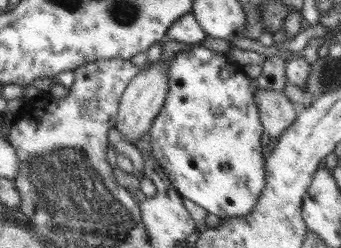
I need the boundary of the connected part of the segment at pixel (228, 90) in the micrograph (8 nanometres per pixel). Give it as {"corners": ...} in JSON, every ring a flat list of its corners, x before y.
{"corners":[[198,44,170,58,168,95,149,129,147,147,152,150,164,174,181,196,220,218,246,217,252,213,266,183,266,154,260,142,263,127,254,101,254,93,259,88,260,80,244,73,241,65,229,61,224,53,214,52]]}

